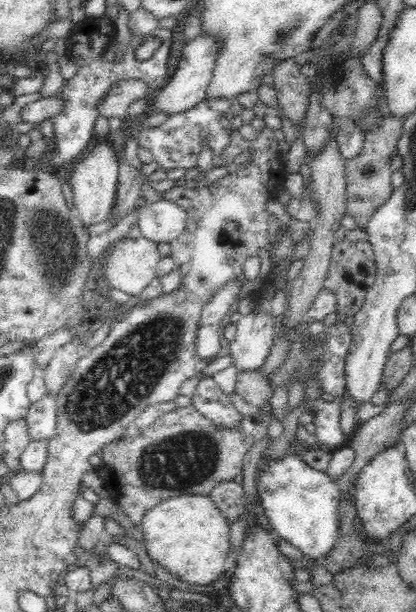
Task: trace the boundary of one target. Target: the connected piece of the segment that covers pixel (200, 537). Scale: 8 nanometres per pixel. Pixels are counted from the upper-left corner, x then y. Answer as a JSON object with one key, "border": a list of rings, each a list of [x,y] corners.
{"border":[[[182,494],[167,498],[148,510],[142,520],[145,548],[151,560],[191,585],[209,585],[226,570],[226,562],[234,553],[229,536],[230,521],[207,494]]]}

